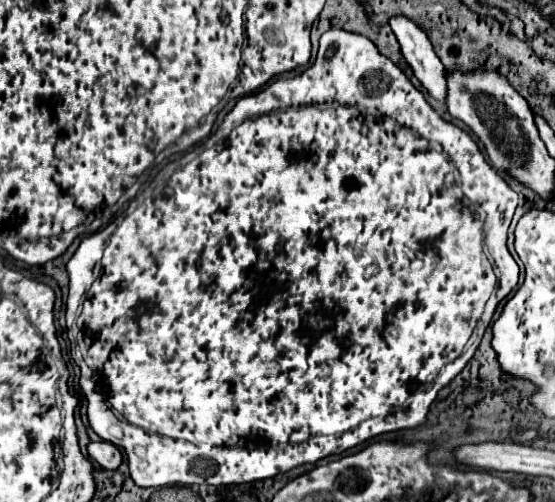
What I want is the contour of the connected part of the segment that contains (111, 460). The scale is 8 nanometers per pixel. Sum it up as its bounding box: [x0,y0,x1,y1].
[88,441,122,469]

